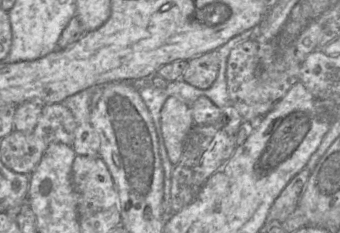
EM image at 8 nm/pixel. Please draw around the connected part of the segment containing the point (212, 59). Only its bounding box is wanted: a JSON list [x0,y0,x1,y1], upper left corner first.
[181,50,219,90]

